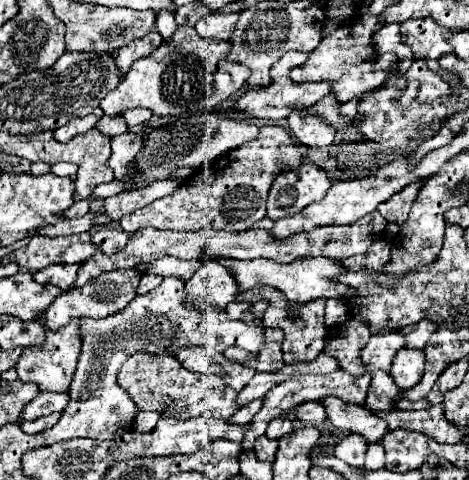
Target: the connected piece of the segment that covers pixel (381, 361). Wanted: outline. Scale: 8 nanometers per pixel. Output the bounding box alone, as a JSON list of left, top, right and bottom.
[360,331,404,373]

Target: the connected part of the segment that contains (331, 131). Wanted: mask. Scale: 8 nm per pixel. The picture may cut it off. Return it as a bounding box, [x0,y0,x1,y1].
[288,111,336,147]

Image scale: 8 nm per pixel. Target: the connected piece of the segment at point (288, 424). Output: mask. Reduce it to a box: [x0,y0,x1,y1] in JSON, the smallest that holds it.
[266,417,294,439]

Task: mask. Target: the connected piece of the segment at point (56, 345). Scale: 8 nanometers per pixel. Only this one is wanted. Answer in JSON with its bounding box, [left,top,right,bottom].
[16,319,80,393]

